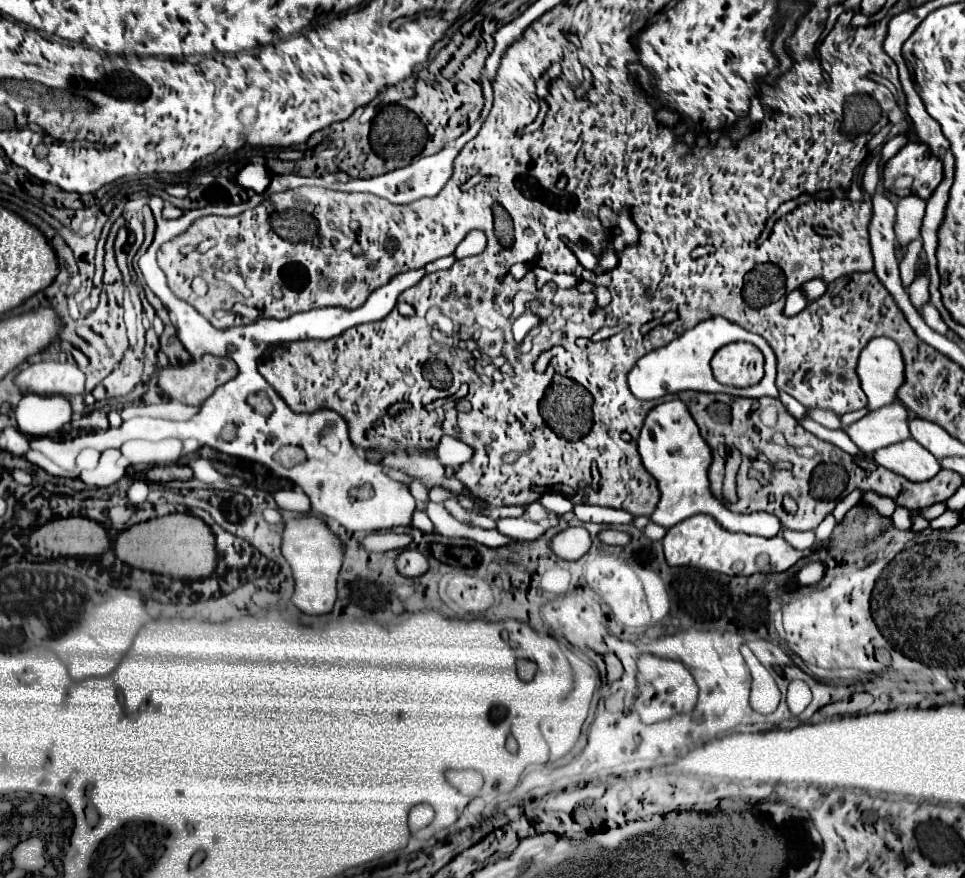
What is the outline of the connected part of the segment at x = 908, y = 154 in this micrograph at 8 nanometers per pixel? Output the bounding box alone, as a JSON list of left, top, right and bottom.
[882,143,942,199]

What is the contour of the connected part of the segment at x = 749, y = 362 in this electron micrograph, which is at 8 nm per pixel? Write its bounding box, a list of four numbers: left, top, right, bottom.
[712,343,764,387]

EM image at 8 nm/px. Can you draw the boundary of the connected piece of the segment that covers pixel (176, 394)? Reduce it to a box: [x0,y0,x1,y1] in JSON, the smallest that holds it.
[158,355,226,405]

